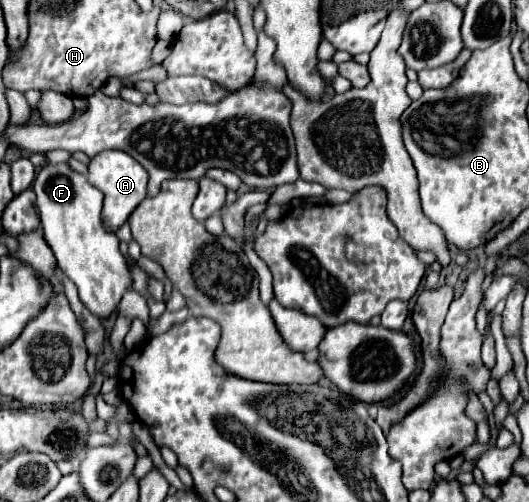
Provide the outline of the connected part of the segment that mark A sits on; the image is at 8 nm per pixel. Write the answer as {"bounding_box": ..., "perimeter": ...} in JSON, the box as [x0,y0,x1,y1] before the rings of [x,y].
{"bounding_box":[89,150,147,232],"perimeter":[[[107,150],[91,158],[89,182],[105,194],[103,226],[107,232],[117,232],[147,196],[147,172],[143,170],[143,166],[139,166],[139,162],[135,162],[129,154],[123,154],[121,150]]]}

